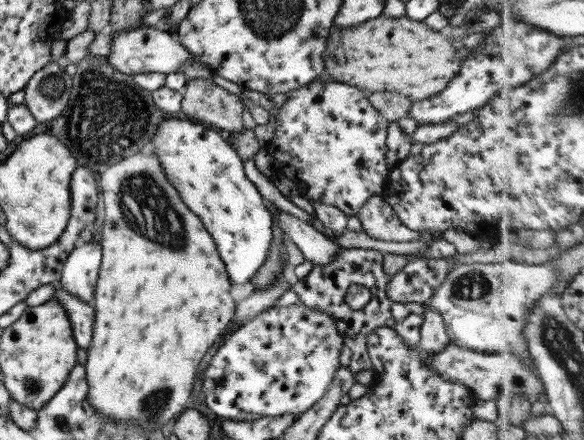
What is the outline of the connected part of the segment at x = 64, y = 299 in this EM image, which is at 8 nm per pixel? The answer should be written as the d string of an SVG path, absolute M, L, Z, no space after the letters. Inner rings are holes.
M60 288L55 289L52 298L58 300L58 304L64 308L76 346L86 350L88 342L90 342L92 323L94 323L94 309L92 305Z

